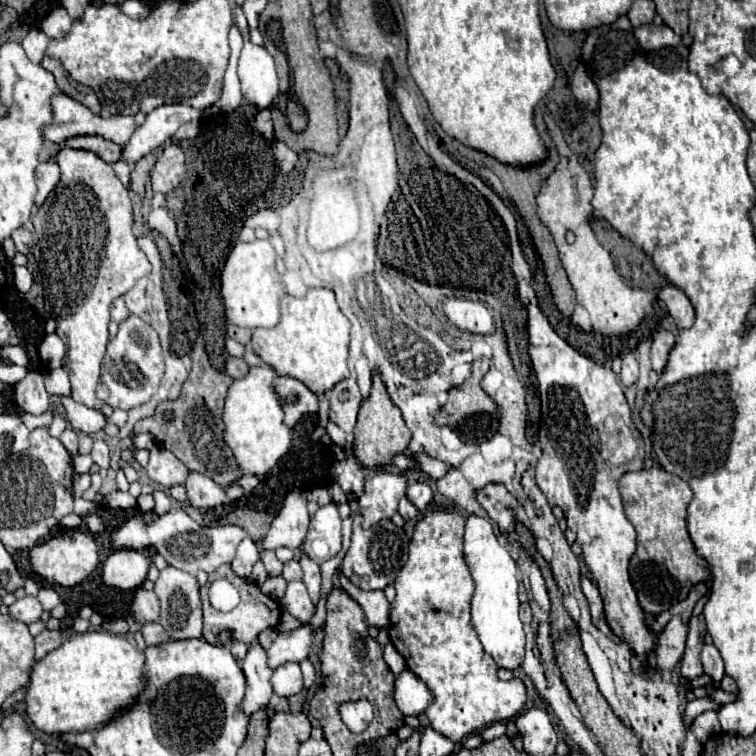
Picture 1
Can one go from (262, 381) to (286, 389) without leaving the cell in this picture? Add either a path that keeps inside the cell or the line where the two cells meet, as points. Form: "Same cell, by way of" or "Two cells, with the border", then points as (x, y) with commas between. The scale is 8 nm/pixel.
Two cells, with the border (276, 376), (273, 379), (273, 389), (277, 393), (281, 409), (283, 409), (285, 425), (294, 429)

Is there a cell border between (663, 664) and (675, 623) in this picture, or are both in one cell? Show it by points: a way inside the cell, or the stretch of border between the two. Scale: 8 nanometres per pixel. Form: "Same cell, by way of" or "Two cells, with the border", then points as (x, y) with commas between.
Same cell, by way of (680, 650)

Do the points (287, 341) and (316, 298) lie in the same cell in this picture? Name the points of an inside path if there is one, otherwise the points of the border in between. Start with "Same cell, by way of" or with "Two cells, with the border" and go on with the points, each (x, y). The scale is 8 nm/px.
Same cell, by way of (310, 335), (318, 314)

